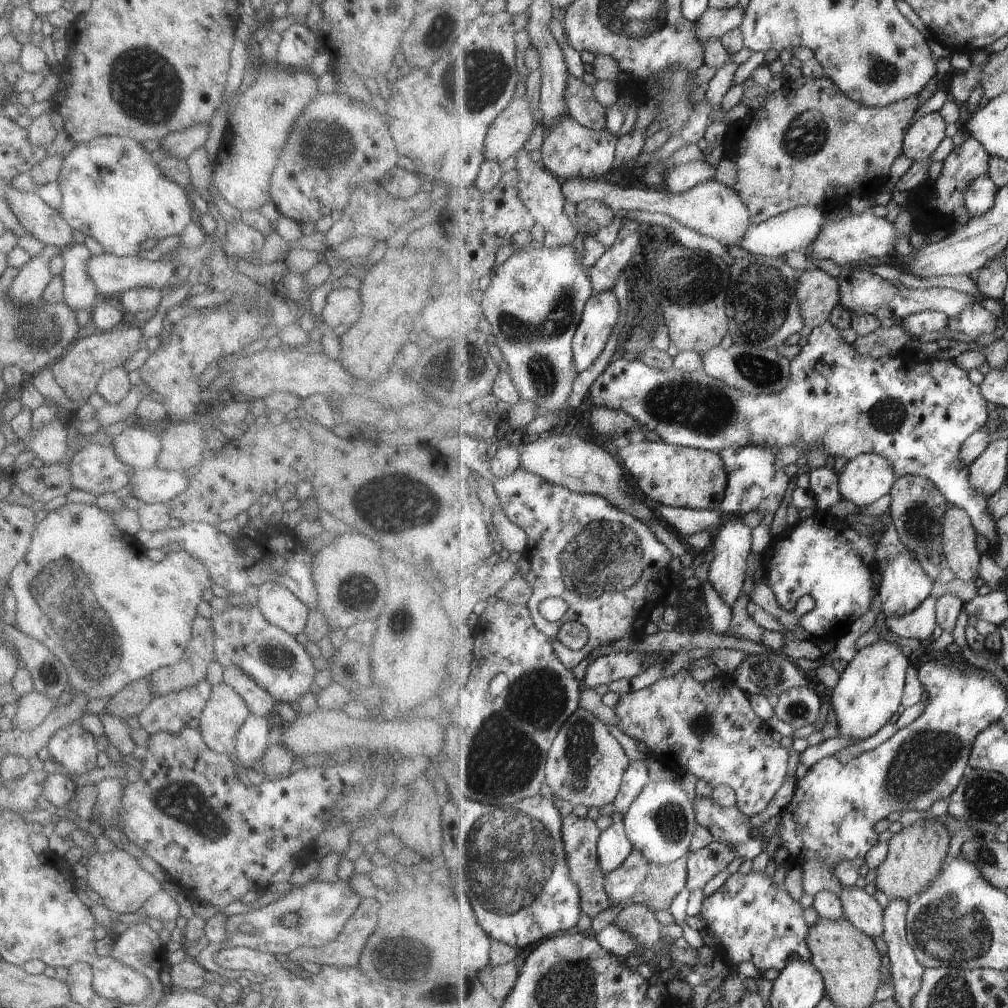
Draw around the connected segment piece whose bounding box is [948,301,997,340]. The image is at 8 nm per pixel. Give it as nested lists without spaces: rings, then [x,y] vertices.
[[[980,301],[970,304],[959,315],[950,317],[948,329],[963,332],[973,338],[981,334],[993,334],[997,328],[997,317],[995,317]]]

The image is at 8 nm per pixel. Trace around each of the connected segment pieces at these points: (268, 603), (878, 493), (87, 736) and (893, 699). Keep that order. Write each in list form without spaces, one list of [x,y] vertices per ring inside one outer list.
[[[271,581],[257,585],[256,607],[269,624],[295,636],[302,632],[308,608],[285,587]]]
[[[865,453],[848,461],[838,477],[842,498],[858,508],[890,494],[898,474],[884,456]]]
[[[79,720],[56,730],[47,741],[49,758],[59,762],[72,775],[89,772],[96,767],[95,738],[81,725]]]
[[[883,640],[856,651],[831,694],[832,707],[839,719],[841,737],[857,741],[867,740],[899,712],[904,699],[908,668],[913,660],[913,653]]]

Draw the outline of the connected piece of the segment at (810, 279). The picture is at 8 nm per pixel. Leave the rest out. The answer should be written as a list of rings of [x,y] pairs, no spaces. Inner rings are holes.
[[[807,267],[798,278],[796,293],[804,323],[814,329],[840,304],[840,281],[823,269]]]

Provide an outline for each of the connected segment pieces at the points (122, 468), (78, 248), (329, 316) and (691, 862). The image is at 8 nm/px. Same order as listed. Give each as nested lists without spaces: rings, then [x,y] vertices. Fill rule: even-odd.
[[[91,442],[78,450],[68,462],[68,471],[70,476],[70,485],[73,489],[83,490],[92,495],[103,493],[116,493],[119,488],[127,487],[129,477],[134,470],[123,464],[112,451],[112,448],[101,446],[98,443]]]
[[[73,241],[60,249],[59,254],[63,263],[59,274],[62,278],[62,303],[73,312],[84,310],[89,313],[98,293],[84,271],[85,261],[90,257],[89,251],[83,243]]]
[[[333,287],[326,295],[319,320],[336,334],[343,334],[357,319],[361,310],[357,290]]]
[[[713,841],[709,846],[691,852],[688,858],[688,881],[686,888],[689,892],[704,889],[706,884],[737,858],[733,847]]]

